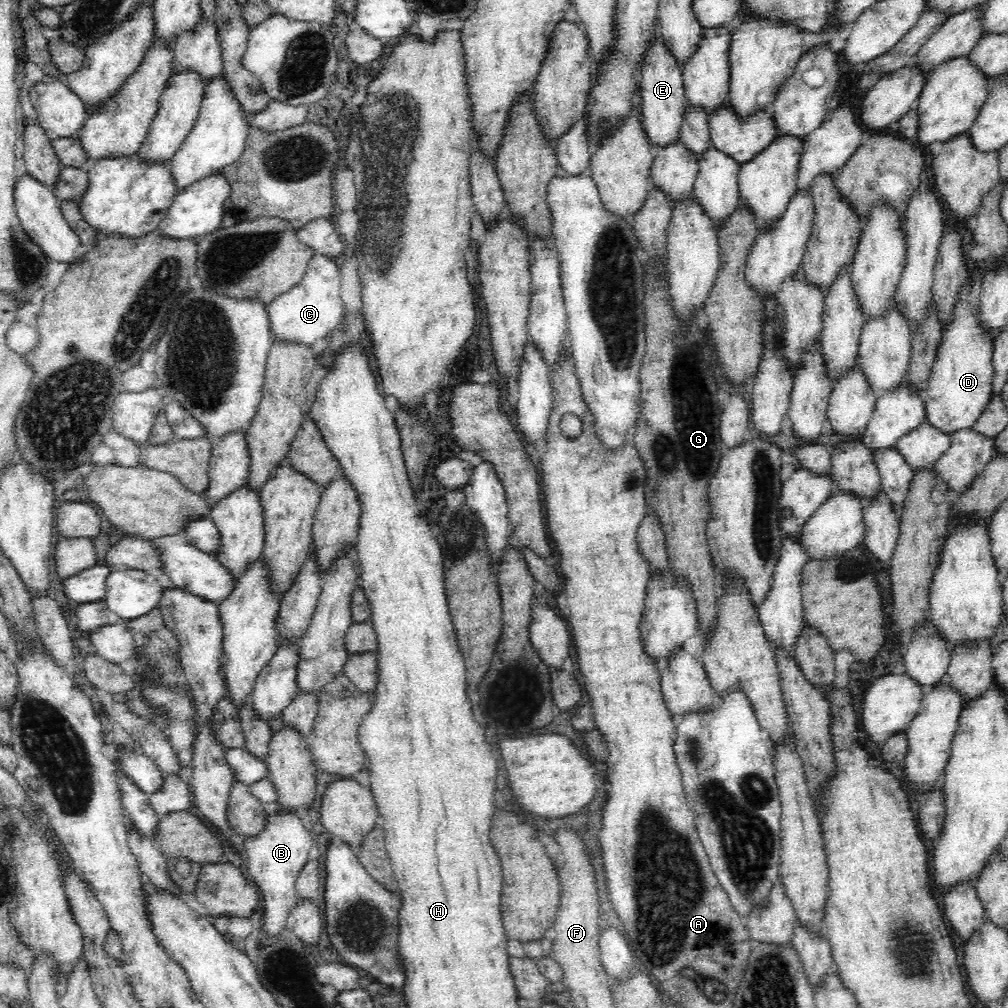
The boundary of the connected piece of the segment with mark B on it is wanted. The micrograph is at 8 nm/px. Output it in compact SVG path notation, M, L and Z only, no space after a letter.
M280 803L267 804L265 807L266 826L256 832L243 836L244 857L252 880L262 893L264 918L262 929L270 936L278 934L280 928L287 924L288 913L294 908L298 893L296 880L300 869L312 855L310 830L304 826L302 818L294 811L284 809Z

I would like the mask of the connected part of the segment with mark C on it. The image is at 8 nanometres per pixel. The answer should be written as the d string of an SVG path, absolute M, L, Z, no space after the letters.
M315 254L307 265L304 278L296 286L274 297L270 304L267 304L267 309L274 338L285 342L303 342L310 346L340 324L344 303L342 274L336 258L332 255Z

